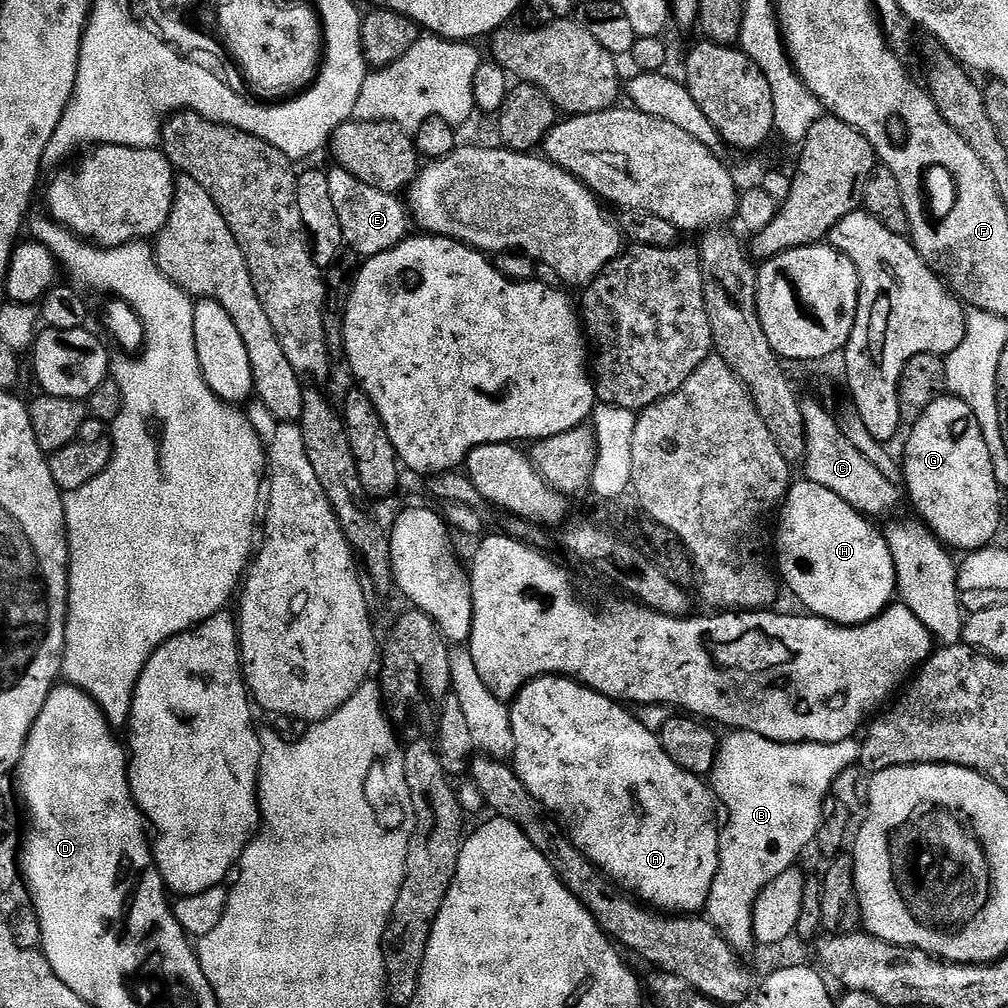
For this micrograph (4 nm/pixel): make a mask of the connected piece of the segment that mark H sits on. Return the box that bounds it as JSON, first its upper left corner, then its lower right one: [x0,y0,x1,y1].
[774,478,897,626]

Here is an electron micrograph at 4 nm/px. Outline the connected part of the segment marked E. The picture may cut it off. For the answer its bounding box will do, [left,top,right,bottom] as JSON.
[328,168,410,258]

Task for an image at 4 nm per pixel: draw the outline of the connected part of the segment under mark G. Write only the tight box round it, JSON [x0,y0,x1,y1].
[902,394,1002,554]

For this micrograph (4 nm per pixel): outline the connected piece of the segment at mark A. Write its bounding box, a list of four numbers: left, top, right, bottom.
[510,676,720,914]

